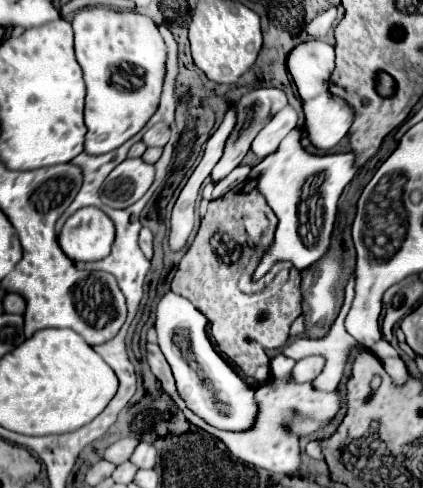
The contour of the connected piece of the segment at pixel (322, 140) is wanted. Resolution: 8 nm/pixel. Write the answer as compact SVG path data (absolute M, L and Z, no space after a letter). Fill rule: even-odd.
M330 92L304 102L304 114L308 138L318 150L334 148L348 134L354 120L352 106Z

